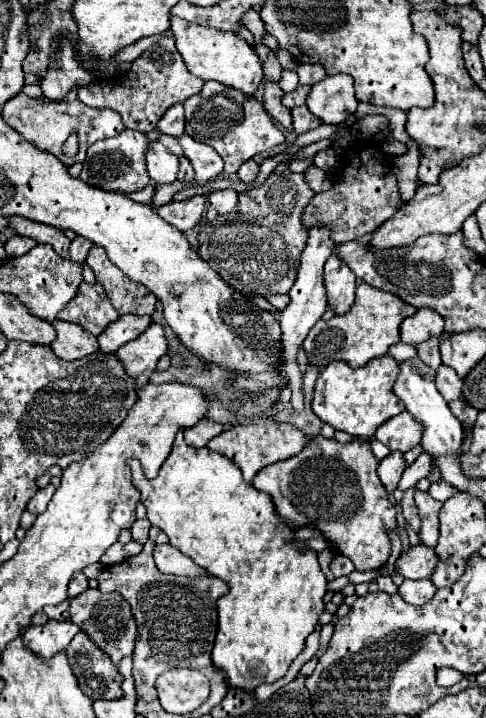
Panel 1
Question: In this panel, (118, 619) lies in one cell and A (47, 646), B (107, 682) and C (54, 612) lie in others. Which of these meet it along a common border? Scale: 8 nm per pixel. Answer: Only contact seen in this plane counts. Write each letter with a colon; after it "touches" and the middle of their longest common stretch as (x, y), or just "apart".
A: touches (75, 623)
B: touches (99, 647)
C: touches (68, 608)

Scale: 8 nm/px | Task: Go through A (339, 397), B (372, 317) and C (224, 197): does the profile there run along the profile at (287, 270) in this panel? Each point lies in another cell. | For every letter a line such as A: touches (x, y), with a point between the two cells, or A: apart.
A: apart
B: apart
C: touches (232, 209)

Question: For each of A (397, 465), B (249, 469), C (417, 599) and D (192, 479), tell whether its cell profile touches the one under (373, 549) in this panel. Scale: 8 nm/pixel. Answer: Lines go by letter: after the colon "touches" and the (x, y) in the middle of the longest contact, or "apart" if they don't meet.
A: touches (380, 479)
B: touches (282, 459)
C: apart
D: touches (274, 505)

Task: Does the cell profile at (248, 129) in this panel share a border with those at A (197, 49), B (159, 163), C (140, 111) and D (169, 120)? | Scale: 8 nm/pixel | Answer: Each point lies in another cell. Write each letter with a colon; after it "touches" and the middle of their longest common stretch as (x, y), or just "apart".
A: touches (230, 86)
B: apart
C: touches (195, 94)
D: touches (184, 116)

